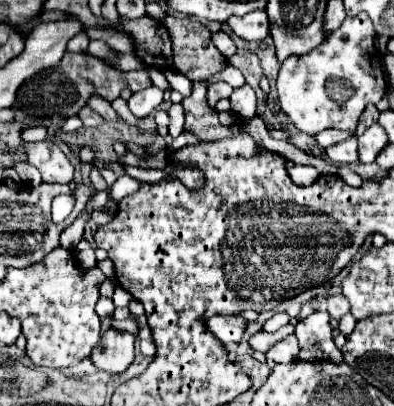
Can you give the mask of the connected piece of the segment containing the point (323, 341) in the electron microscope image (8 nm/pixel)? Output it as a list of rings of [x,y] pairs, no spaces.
[[[317,311],[295,325],[295,335],[299,339],[299,347],[319,347],[323,351],[323,358],[332,363],[343,362],[343,355],[336,347],[331,329],[331,317],[327,311]]]

